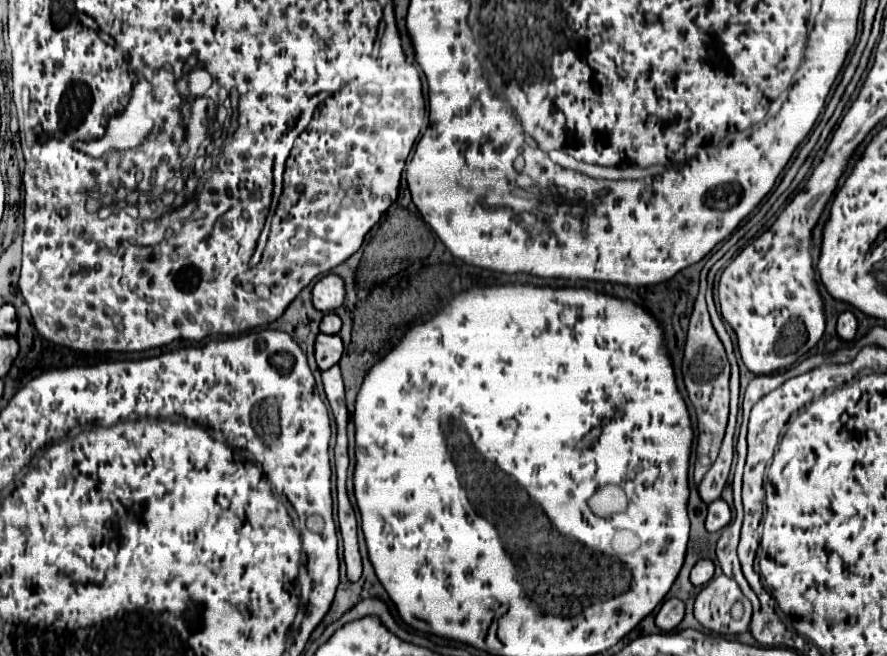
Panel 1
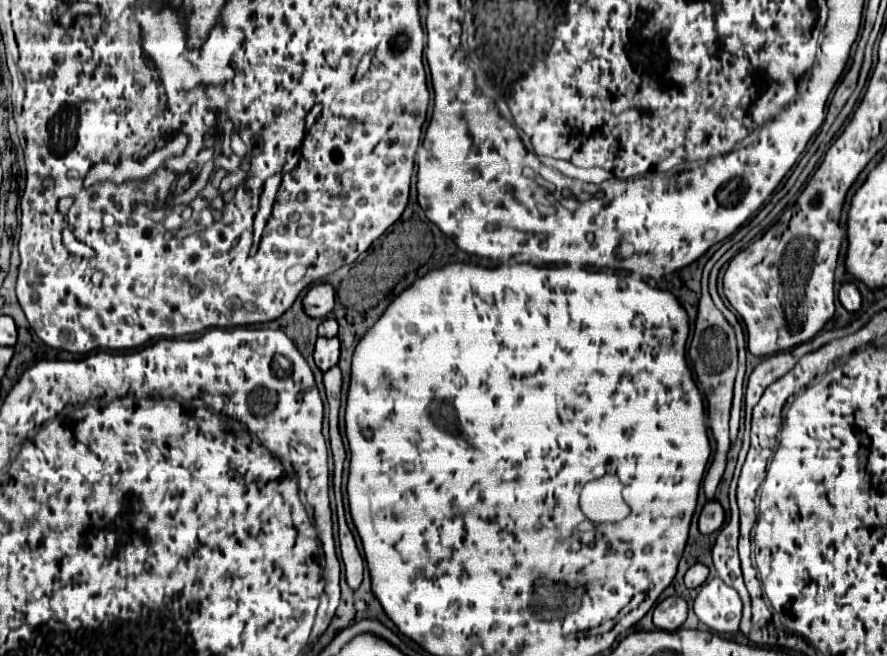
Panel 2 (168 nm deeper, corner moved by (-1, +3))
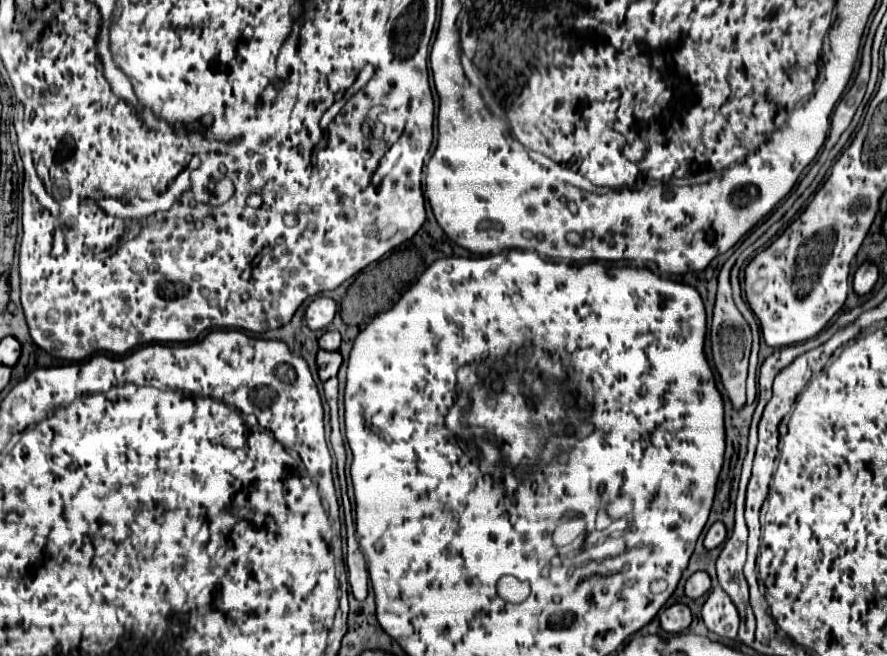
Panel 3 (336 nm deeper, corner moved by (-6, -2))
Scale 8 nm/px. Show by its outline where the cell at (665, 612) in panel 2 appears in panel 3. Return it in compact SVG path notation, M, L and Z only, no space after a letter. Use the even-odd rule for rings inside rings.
M675 603L675 605L667 607L665 611L661 611L659 621L661 621L663 631L681 633L691 625L691 609L683 603Z

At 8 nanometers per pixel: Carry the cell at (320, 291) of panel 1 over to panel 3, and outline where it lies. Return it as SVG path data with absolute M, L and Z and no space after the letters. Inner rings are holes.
M317 297L309 307L307 307L307 313L305 313L305 319L307 319L307 325L317 331L317 329L325 329L333 317L335 317L335 311L337 311L337 303L329 297Z

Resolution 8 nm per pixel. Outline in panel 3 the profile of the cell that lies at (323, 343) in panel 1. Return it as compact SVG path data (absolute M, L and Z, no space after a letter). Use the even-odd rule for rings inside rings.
M319 351L317 353L317 367L319 367L319 379L327 381L337 375L341 367L341 353L339 351Z

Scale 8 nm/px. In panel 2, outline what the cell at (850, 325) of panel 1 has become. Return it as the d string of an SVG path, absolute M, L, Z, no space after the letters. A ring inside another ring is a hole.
M844 282L842 288L840 288L840 292L838 292L838 296L840 296L842 306L844 306L848 312L856 312L856 310L860 308L862 298L860 298L860 290L858 290L856 282Z

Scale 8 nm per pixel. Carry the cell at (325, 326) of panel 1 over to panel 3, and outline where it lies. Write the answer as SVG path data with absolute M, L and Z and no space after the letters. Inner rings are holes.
M327 331L327 333L319 339L319 347L325 349L325 351L335 351L335 349L339 349L339 345L341 345L341 335L339 335L339 331Z

